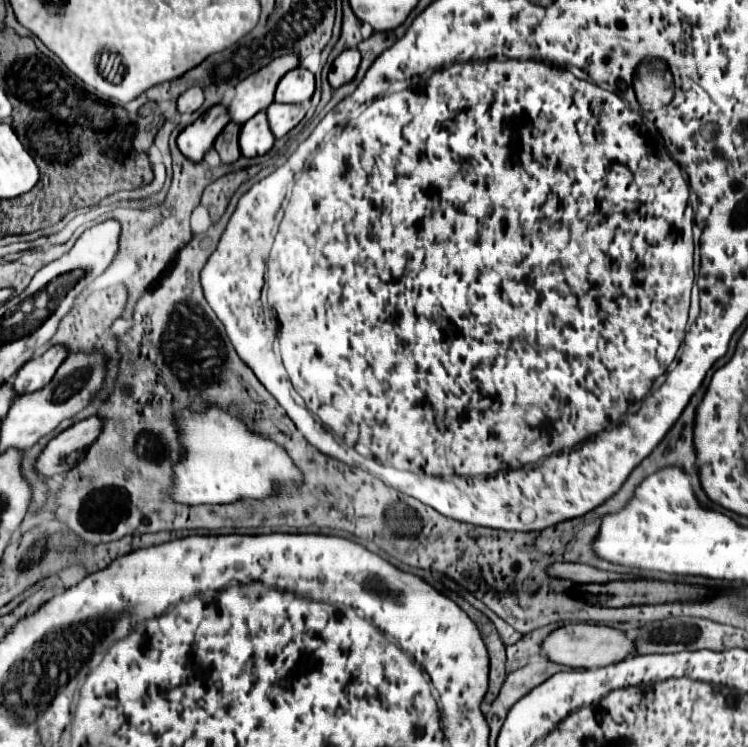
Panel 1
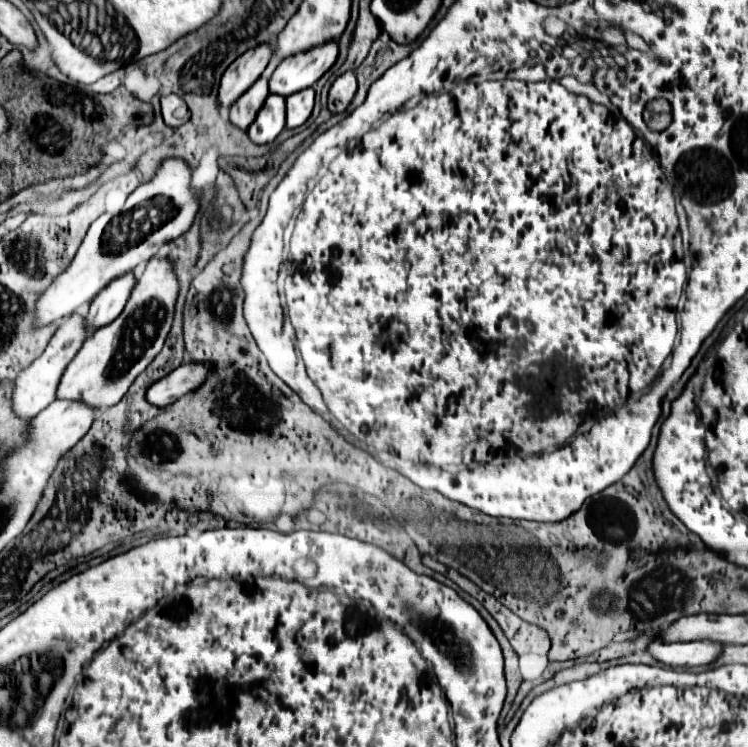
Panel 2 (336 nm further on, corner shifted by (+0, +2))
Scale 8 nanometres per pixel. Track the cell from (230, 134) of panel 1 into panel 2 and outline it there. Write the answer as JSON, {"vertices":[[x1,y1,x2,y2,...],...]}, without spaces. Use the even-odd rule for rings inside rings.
{"vertices":[[261,77,261,79,257,79,257,81,253,83,251,89,247,89,247,91,233,103,231,115,229,115,231,123,233,123,235,127,243,129,243,131,249,129,249,125,255,121,259,109,263,107,267,95,269,95,267,79]]}

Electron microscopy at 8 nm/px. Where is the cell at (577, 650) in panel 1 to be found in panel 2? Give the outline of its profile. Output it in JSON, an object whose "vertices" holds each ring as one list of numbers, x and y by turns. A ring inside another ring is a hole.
{"vertices":[[653,641,647,647,647,653,655,661,669,667,697,667,697,665,709,665,721,653,721,645,707,645,701,641,689,641,689,643]]}

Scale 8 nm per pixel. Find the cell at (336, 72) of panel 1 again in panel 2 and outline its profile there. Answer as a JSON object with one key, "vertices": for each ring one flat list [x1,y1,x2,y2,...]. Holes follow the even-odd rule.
{"vertices":[[347,71,341,77,337,77,329,91,329,111,343,113,351,103,355,91,357,91,357,77,353,71]]}

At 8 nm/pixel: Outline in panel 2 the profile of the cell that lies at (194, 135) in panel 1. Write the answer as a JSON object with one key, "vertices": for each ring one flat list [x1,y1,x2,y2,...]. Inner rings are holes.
{"vertices":[[259,45,237,57,233,65,227,67,219,85,219,107,231,107,263,73,271,59,271,47]]}

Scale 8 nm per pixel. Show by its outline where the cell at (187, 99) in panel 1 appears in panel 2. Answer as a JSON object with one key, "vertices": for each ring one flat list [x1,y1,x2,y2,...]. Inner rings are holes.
{"vertices":[[179,95,161,97,161,113,163,113,163,121,169,127,179,127,189,121,189,109]]}

